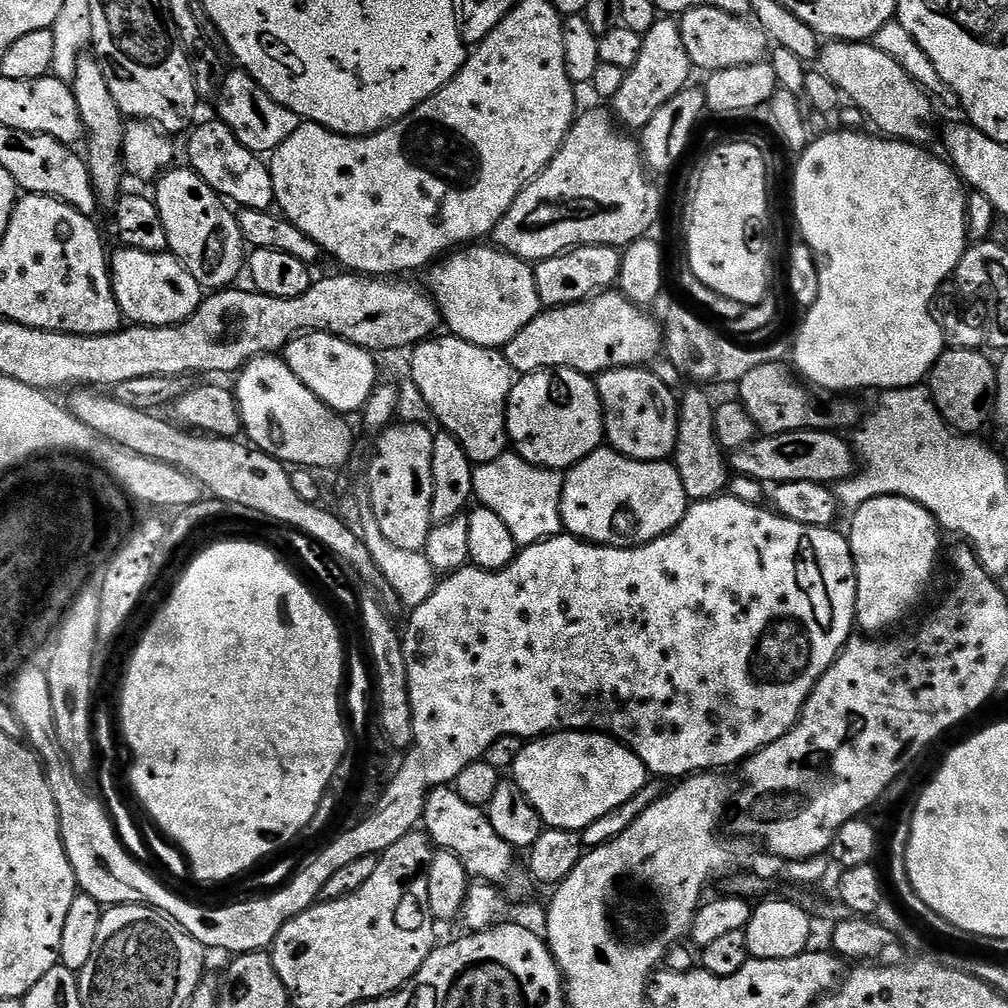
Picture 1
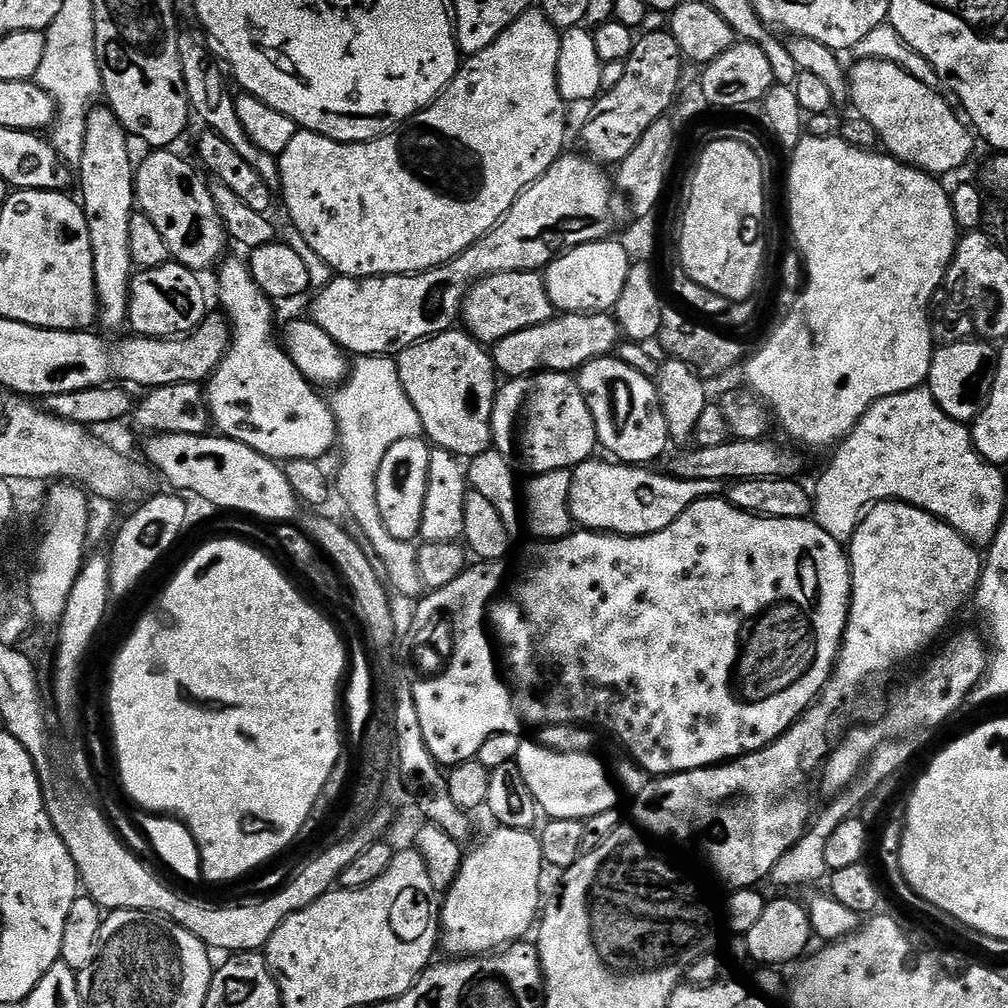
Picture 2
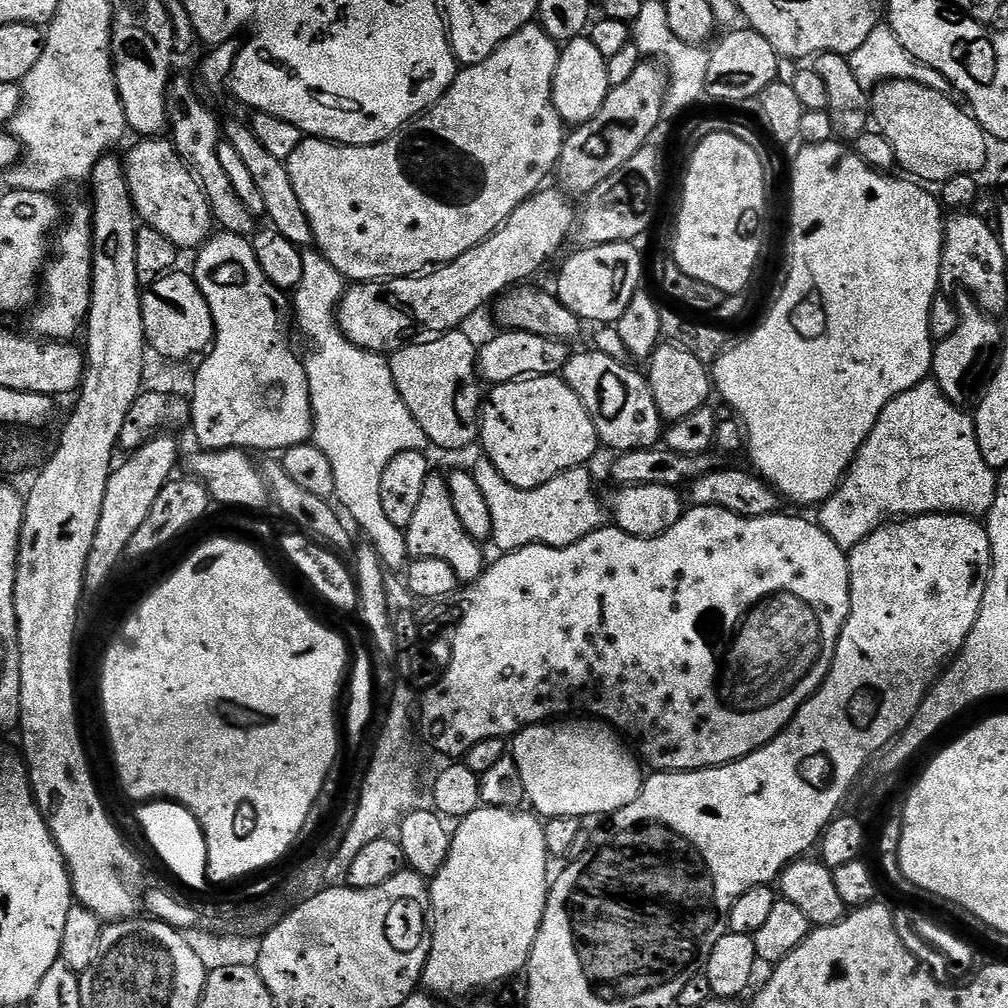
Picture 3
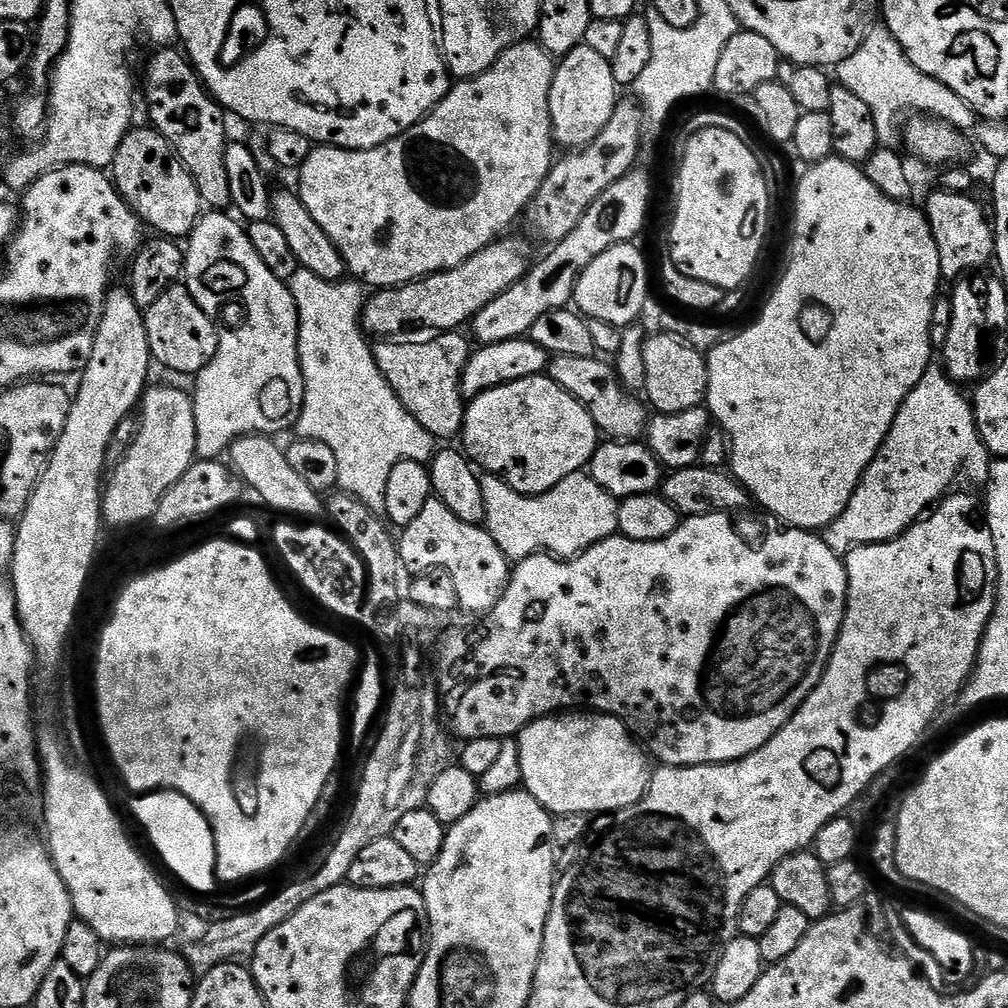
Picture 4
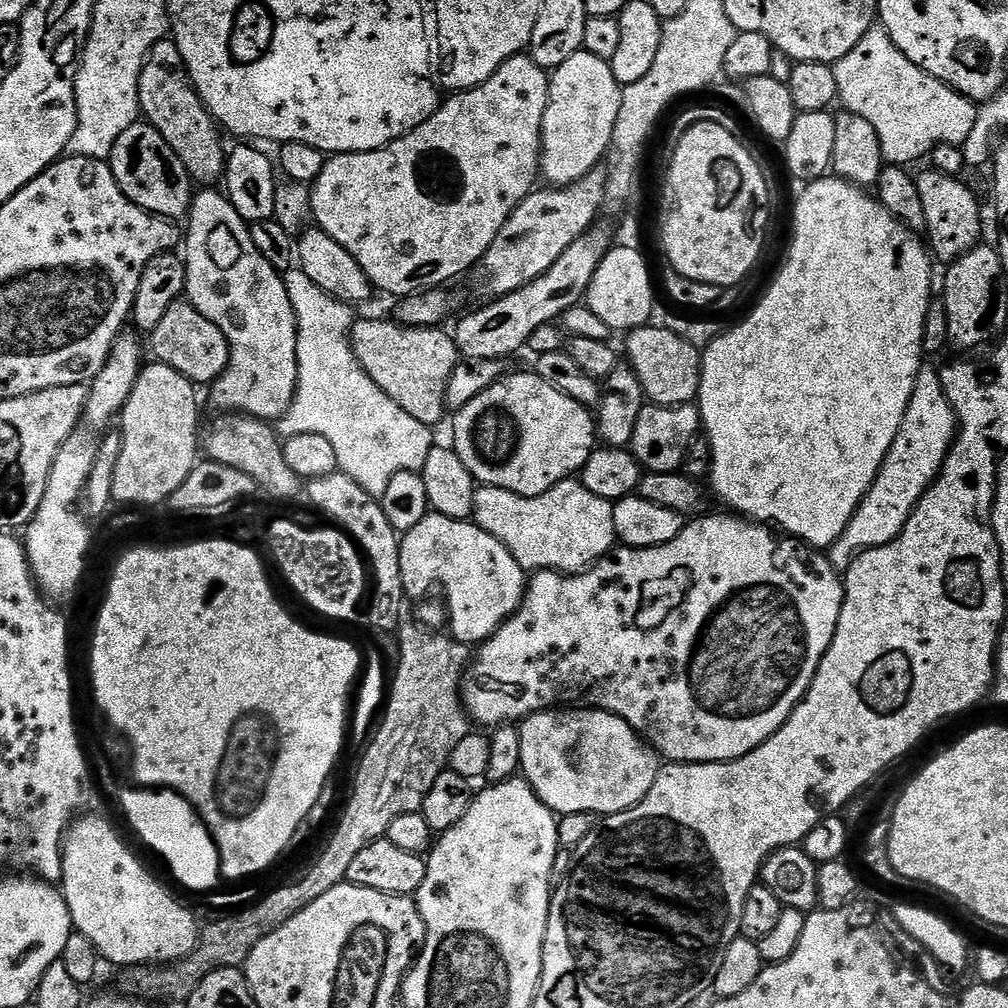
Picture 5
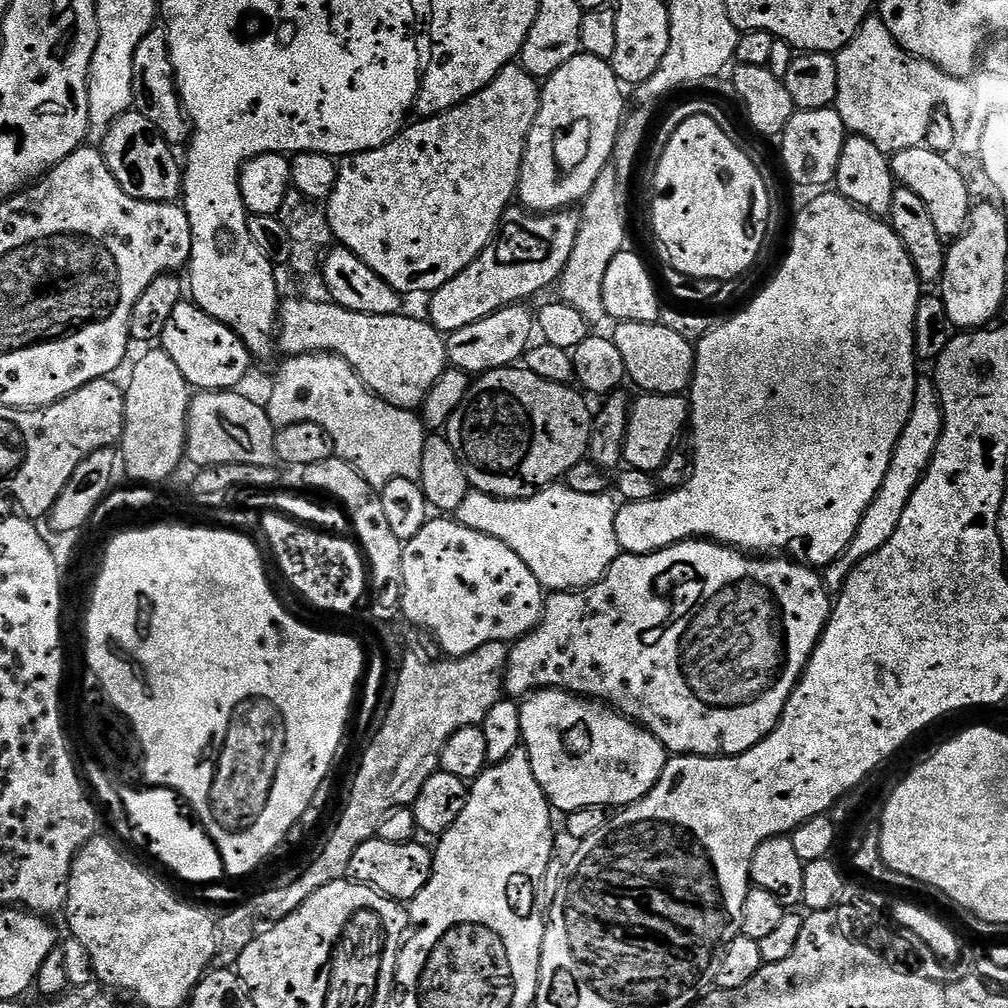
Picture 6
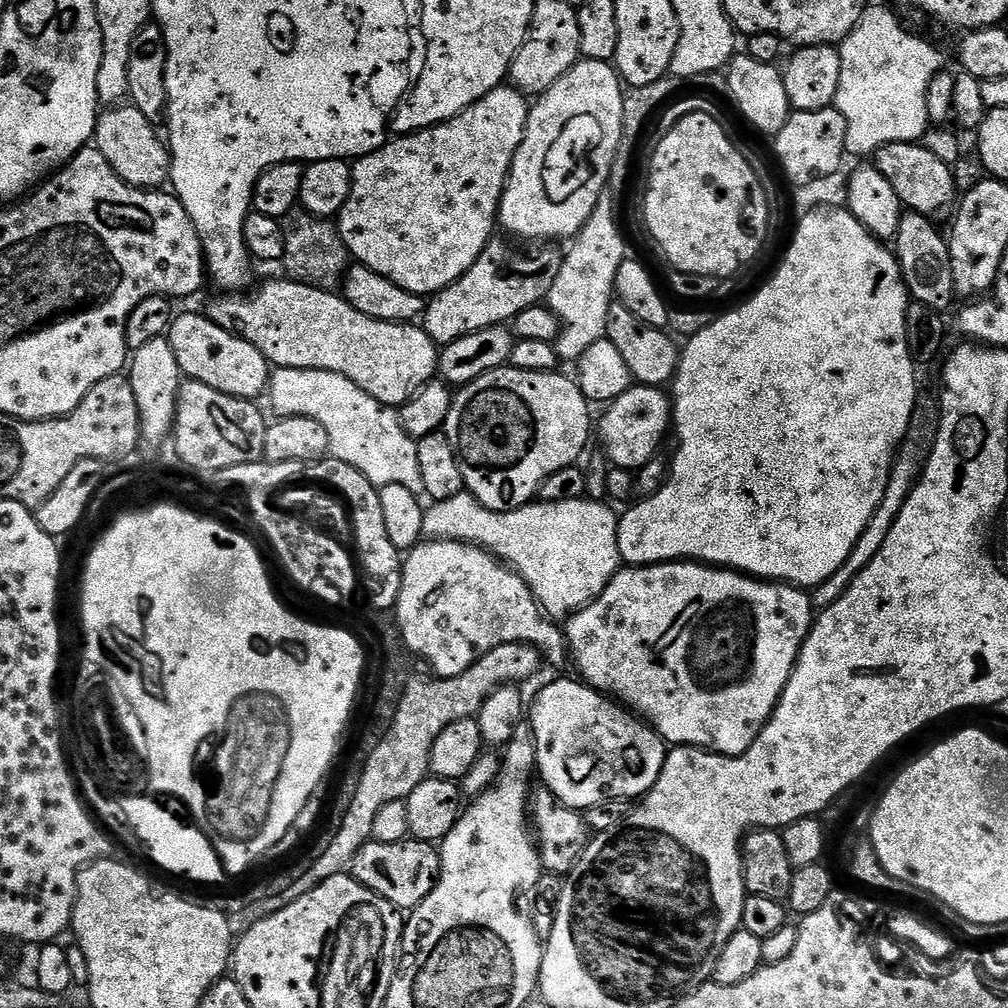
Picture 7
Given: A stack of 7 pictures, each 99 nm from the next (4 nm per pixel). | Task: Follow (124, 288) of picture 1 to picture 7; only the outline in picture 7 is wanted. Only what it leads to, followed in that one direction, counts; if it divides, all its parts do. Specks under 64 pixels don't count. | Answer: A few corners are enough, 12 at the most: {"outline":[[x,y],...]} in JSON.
{"outline":[[207,315],[166,333],[181,373],[227,396],[265,395],[270,365]]}

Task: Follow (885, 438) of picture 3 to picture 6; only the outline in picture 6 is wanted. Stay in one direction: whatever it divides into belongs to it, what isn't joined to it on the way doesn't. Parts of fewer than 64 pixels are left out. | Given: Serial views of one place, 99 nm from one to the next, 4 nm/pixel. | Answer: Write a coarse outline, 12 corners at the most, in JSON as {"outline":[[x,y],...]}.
{"outline":[[917,379],[890,470],[850,546],[823,569],[838,594],[890,542],[942,438],[931,379]]}

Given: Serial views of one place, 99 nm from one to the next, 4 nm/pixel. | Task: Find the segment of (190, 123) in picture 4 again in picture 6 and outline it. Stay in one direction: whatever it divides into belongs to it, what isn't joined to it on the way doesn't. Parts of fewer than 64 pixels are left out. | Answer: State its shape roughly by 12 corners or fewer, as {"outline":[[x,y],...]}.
{"outline":[[168,31],[134,50],[135,111],[173,146],[187,145]]}

